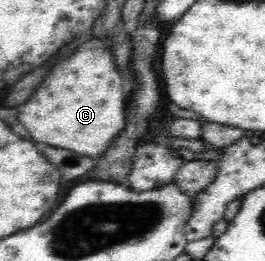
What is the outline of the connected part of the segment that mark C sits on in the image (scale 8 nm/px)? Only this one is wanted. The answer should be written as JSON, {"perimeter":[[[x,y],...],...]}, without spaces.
{"perimeter":[[[109,37],[104,39],[93,39],[78,44],[74,53],[54,65],[50,75],[42,81],[40,89],[26,101],[26,105],[18,107],[18,121],[30,131],[32,141],[36,143],[48,143],[52,147],[70,149],[78,155],[92,155],[100,157],[110,147],[112,139],[124,131],[126,127],[126,98],[122,88],[122,75],[113,60],[111,49],[109,49]]]}

